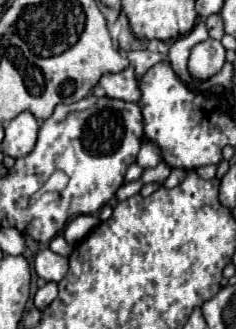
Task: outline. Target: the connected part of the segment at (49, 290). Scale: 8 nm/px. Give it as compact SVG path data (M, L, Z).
M47 282L43 288L37 290L37 294L35 294L35 306L39 310L45 310L55 300L55 296L57 296L57 284L55 282Z

